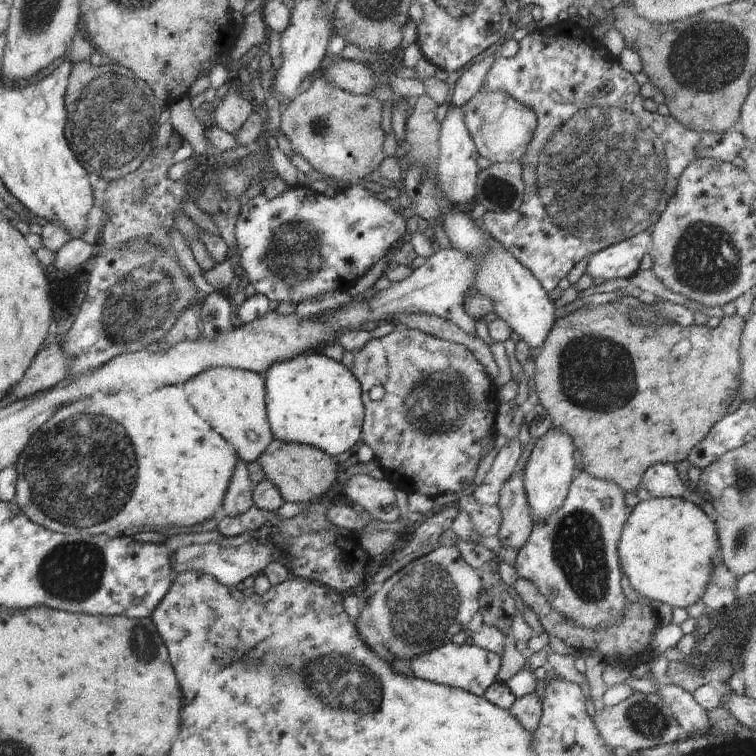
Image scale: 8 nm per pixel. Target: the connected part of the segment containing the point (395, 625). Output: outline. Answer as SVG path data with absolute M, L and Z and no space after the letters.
M441 545L431 553L409 562L404 568L386 579L380 590L362 602L359 616L352 620L357 634L371 651L379 654L390 664L396 658L408 662L422 653L450 643L454 634L468 628L468 623L480 608L480 587L478 570L473 569L464 561L458 548Z

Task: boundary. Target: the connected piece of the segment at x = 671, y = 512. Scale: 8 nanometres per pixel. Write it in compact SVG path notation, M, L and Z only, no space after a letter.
M678 497L640 501L624 525L619 559L638 595L688 609L701 600L719 554L715 524L696 504Z

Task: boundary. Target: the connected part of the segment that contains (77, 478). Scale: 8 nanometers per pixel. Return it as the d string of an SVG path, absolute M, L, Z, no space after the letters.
M182 384L159 388L143 396L136 393L107 393L105 395L103 392L97 392L91 399L76 401L58 409L52 418L32 435L28 446L20 453L14 464L17 470L16 503L20 510L36 524L65 535L76 533L104 535L108 530L122 532L127 528L140 528L140 526L167 530L170 526L210 525L217 517L216 512L221 507L238 462L239 456L236 454L236 449L228 444L226 439L195 411L195 408L192 408Z

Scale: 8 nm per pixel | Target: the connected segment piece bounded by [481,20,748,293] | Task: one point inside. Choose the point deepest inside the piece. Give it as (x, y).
(600, 168)

